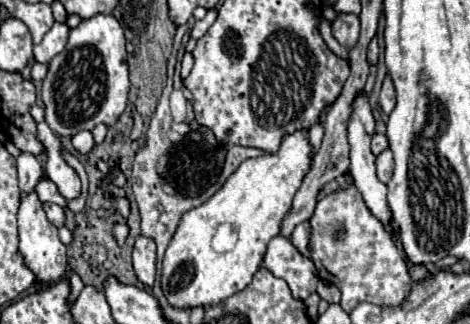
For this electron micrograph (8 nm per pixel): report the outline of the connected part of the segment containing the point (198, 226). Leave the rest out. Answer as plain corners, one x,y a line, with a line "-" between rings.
308,130
292,132
282,138
278,152
244,160
212,198
182,216
162,262
162,290
172,306
208,308
250,284
262,266
266,244
280,232
282,216
290,212
294,194
310,172
312,158

